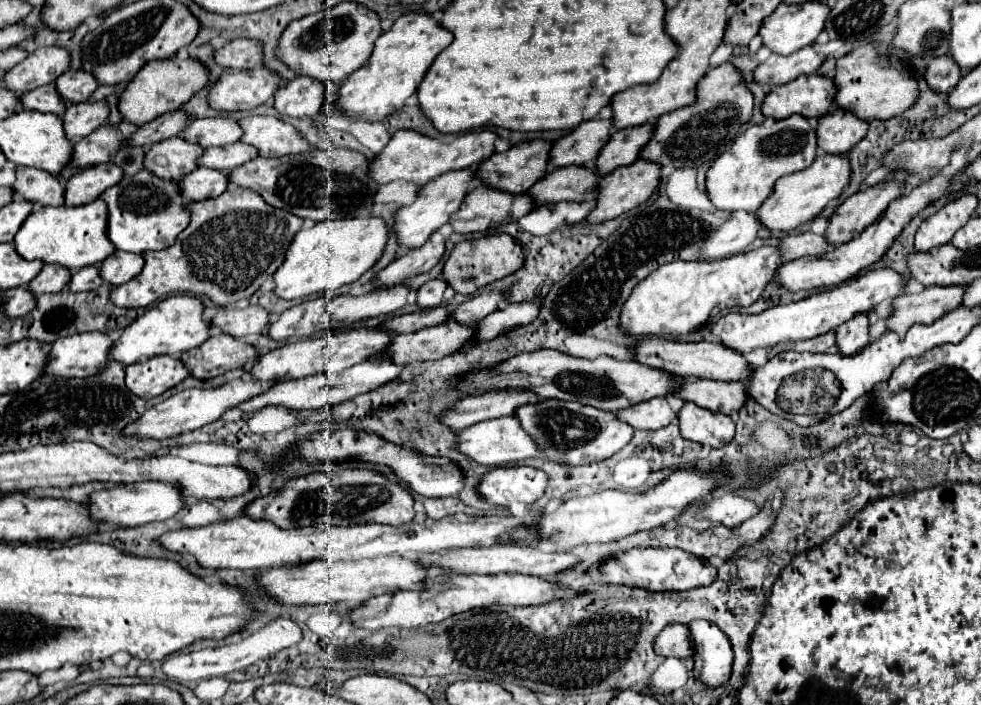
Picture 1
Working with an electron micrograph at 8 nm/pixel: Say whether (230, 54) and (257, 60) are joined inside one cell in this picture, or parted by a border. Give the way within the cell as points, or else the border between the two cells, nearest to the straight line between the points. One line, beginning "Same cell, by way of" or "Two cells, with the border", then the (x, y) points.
Same cell, by way of (242, 55)

